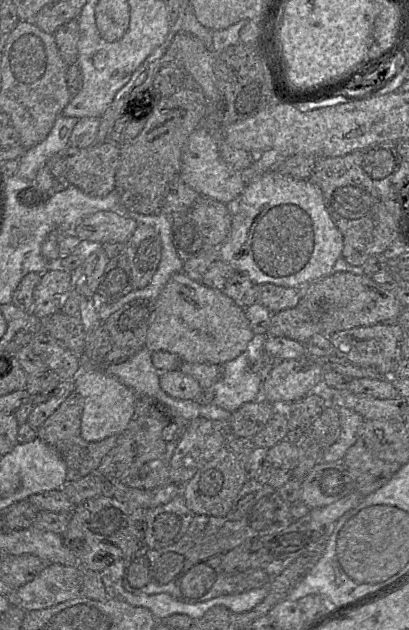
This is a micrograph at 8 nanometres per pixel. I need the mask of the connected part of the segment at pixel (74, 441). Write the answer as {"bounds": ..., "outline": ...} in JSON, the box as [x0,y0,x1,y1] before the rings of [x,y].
{"bounds":[18,391,118,483],"outline":[[[74,391],[37,429],[33,428],[27,422],[20,424],[18,427],[18,443],[28,443],[39,438],[59,452],[67,465],[66,483],[75,482],[88,474],[95,472],[102,459],[115,447],[117,443],[118,436],[115,435],[97,442],[88,442],[82,438],[81,417],[83,406],[84,402],[82,397]]]}

